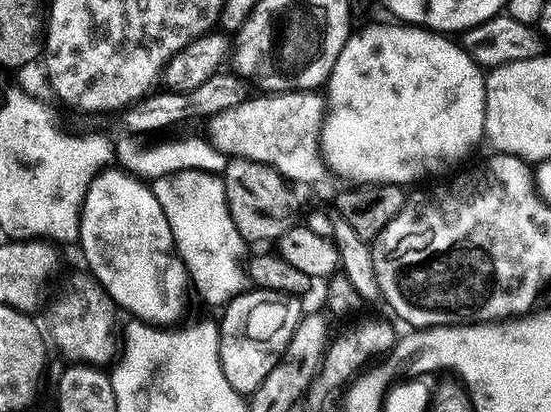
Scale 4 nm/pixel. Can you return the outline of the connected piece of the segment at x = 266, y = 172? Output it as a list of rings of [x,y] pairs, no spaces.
[[[230,158],[226,163],[229,164],[225,167],[223,182],[227,209],[231,213],[231,221],[235,221],[235,229],[239,229],[246,244],[261,243],[264,239],[275,241],[298,222],[297,203],[293,200],[294,188],[285,176],[274,167],[250,159]]]

